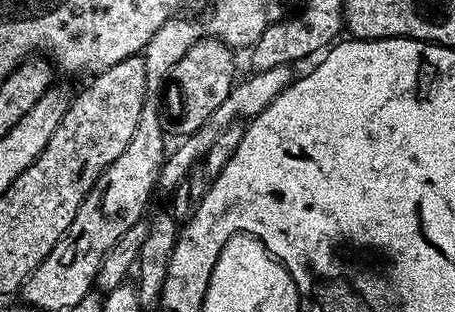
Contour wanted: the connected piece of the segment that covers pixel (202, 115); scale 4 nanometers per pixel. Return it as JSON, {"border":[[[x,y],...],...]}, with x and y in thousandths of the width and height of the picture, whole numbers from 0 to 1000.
{"border":[[[442,122],[387,205],[378,234],[378,263],[391,272],[400,298],[400,381],[391,391],[393,433],[407,436],[433,423],[446,397],[501,321],[501,295],[519,272],[514,250],[516,163],[484,125]]]}

